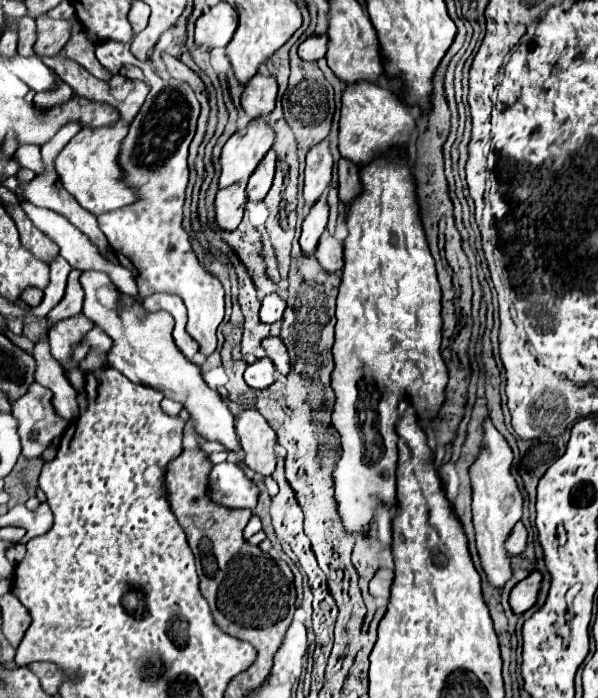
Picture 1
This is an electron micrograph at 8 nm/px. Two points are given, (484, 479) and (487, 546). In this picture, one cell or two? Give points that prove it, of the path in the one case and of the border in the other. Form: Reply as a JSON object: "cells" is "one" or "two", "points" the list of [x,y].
{"cells":"one","points":[[483,530]]}

